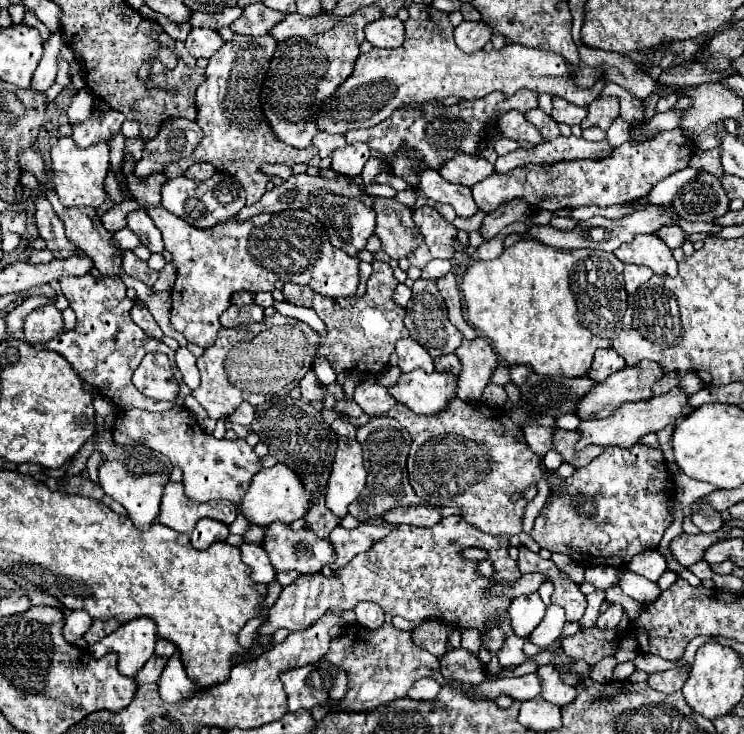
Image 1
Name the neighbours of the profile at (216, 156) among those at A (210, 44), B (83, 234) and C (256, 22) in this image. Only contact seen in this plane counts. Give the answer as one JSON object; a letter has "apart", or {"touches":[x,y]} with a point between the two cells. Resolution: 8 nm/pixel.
{"A":{"touches":[217,51]},"B":"apart","C":{"touches":[252,35]}}

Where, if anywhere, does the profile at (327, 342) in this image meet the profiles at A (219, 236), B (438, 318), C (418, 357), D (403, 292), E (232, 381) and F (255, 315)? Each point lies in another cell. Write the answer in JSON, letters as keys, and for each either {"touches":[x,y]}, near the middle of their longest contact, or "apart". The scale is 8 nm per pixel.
{"A":{"touches":[316,292]},"B":{"touches":[404,323]},"C":{"touches":[398,340]},"D":{"touches":[393,301]},"E":{"touches":[316,347]},"F":"apart"}

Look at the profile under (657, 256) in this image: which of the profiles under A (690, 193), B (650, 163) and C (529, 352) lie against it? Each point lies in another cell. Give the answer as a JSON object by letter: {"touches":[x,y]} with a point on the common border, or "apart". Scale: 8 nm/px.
{"A":"apart","B":"apart","C":{"touches":[618,258]}}

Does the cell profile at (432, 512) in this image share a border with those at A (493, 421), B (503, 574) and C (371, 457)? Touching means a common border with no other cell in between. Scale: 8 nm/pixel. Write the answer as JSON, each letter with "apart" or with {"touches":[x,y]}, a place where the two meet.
{"A":{"touches":[433,505]},"B":{"touches":[420,526]},"C":{"touches":[403,506]}}

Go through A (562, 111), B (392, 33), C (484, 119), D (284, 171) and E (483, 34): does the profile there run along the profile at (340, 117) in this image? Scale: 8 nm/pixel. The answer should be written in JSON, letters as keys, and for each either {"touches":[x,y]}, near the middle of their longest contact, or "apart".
{"A":{"touches":[569,101]},"B":{"touches":[395,47]},"C":{"touches":[391,114]},"D":"apart","E":{"touches":[460,48]}}

